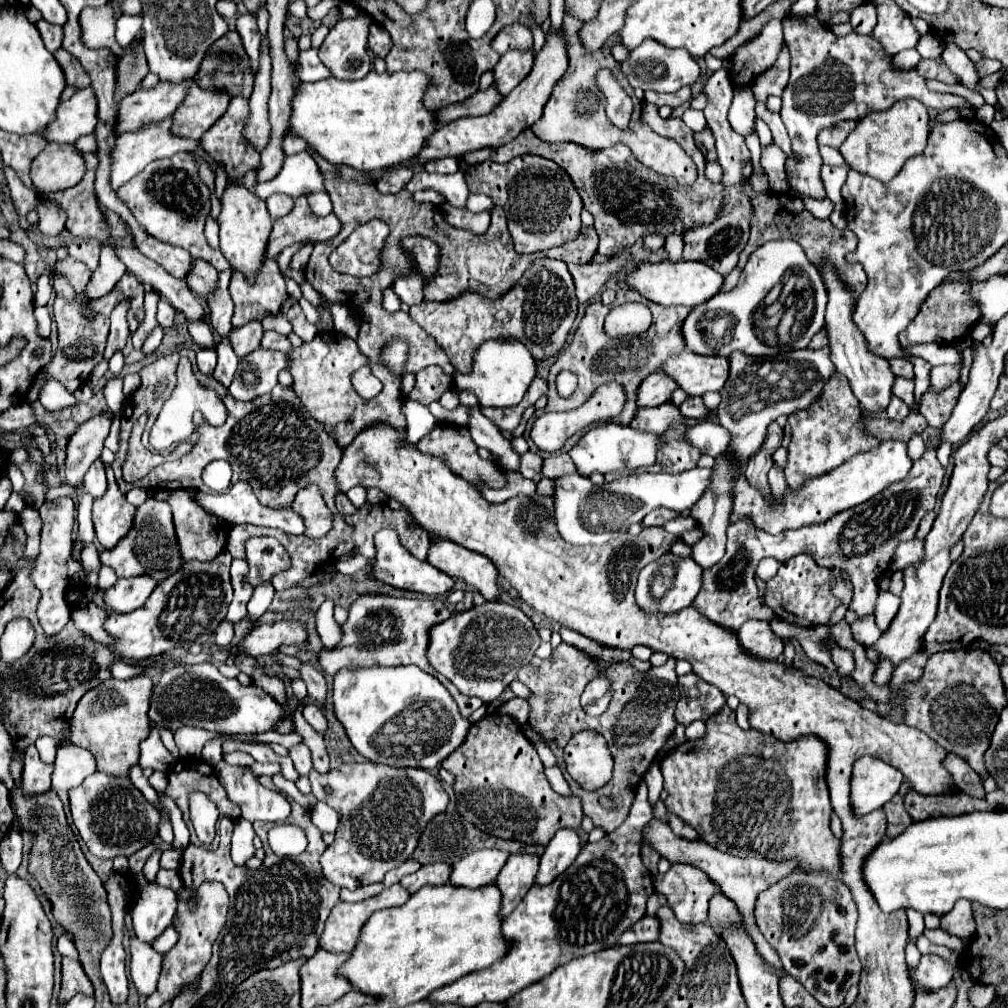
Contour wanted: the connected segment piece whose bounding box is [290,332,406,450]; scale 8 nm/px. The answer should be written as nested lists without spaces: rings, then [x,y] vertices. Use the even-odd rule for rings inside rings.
[[[322,332],[312,342],[302,344],[300,348],[292,348],[290,352],[292,364],[290,374],[294,378],[294,392],[300,398],[302,406],[310,412],[316,422],[324,424],[324,430],[338,442],[338,446],[344,450],[360,432],[362,428],[370,428],[374,424],[388,424],[398,432],[406,430],[406,418],[400,410],[404,396],[400,390],[402,380],[394,376],[384,366],[372,366],[372,374],[380,378],[384,384],[382,392],[370,400],[364,400],[356,394],[352,388],[350,376],[366,362],[366,358],[360,354],[356,342],[340,332]]]

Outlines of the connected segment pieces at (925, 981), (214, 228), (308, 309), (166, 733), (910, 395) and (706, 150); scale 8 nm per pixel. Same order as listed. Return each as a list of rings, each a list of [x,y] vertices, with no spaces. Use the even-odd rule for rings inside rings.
[[[922,956],[916,970],[910,972],[916,986],[924,986],[924,990],[938,990],[952,980],[954,966],[940,956]]]
[[[212,218],[206,220],[206,238],[208,238],[210,248],[220,250],[220,246],[218,246],[218,224],[216,224],[216,220],[212,220]]]
[[[306,298],[299,300],[299,304],[302,310],[304,310],[304,314],[306,314],[306,320],[308,320],[310,324],[314,324],[314,326],[322,324],[322,322],[320,322],[320,318],[318,318],[318,310],[316,310],[316,308],[306,300]]]
[[[166,728],[160,729],[160,736],[164,746],[170,751],[170,753],[174,756],[175,759],[179,759],[180,755],[178,752],[178,748],[175,745],[173,732]]]
[[[896,376],[894,394],[896,394],[902,402],[906,402],[908,408],[918,410],[918,402],[914,400],[914,382],[912,382],[912,380],[906,380],[906,378],[902,378],[902,376]]]
[[[706,128],[704,132],[696,134],[694,140],[698,140],[698,148],[702,150],[702,154],[706,156],[706,160],[716,160],[716,150],[714,150],[714,136],[712,132]]]

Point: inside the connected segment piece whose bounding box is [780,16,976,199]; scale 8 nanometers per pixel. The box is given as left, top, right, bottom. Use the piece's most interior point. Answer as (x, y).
(832, 78)

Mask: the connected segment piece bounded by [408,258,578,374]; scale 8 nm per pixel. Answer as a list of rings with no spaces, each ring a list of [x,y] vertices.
[[[536,258],[532,262],[532,266],[522,274],[522,278],[504,296],[500,296],[496,300],[490,300],[490,298],[486,298],[478,292],[464,292],[458,298],[448,300],[448,302],[422,302],[418,306],[410,306],[408,314],[446,352],[446,356],[450,358],[450,364],[454,366],[454,370],[460,372],[460,374],[466,374],[472,368],[474,348],[478,348],[478,344],[482,344],[484,340],[494,340],[494,338],[520,340],[522,344],[528,346],[528,350],[532,352],[536,362],[556,356],[562,350],[562,346],[566,344],[568,332],[574,326],[576,314],[578,314],[578,298],[574,294],[572,276],[570,276],[564,262],[550,260],[550,258]]]

